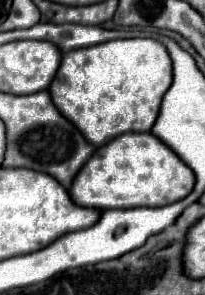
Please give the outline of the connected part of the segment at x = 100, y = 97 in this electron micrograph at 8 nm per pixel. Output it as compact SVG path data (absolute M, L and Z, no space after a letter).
M148 38L110 40L62 54L54 82L48 86L58 112L76 124L96 148L126 132L150 132L164 92L172 84L172 60L166 48Z

